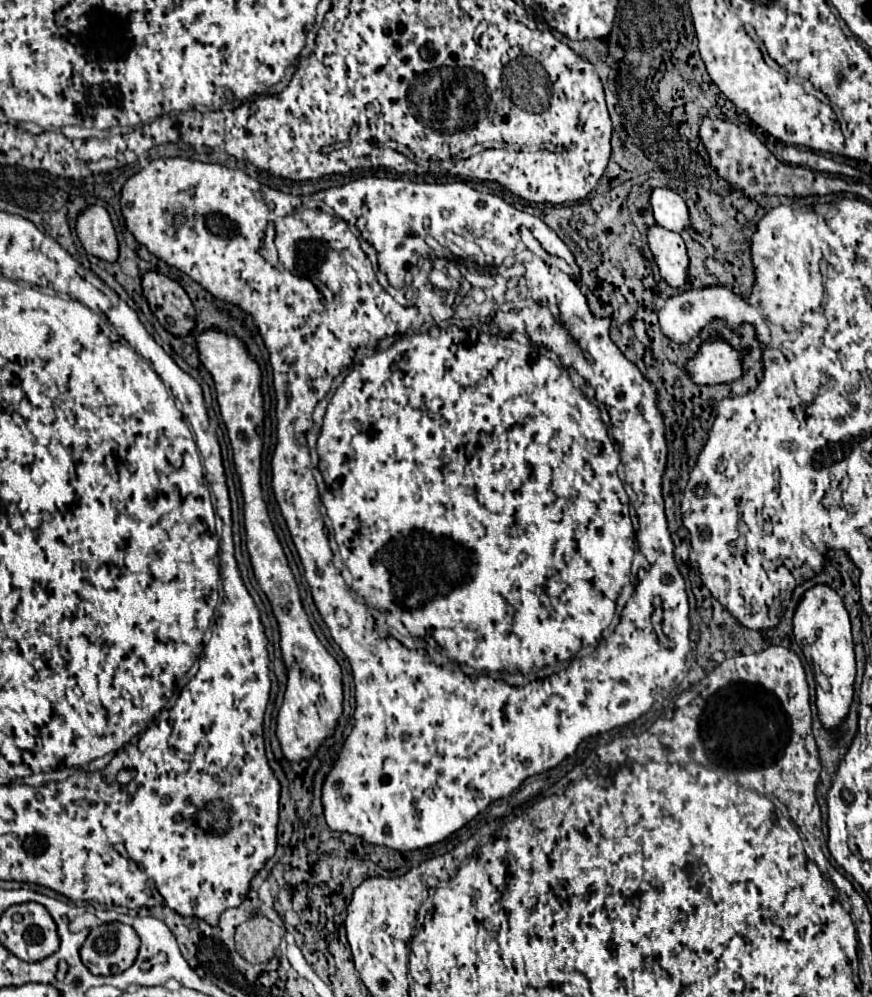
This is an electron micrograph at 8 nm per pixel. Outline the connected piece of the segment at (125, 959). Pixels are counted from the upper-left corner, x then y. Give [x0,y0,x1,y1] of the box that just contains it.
[81,922,137,974]

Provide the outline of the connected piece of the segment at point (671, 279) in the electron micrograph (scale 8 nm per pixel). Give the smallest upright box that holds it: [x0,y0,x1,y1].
[647,224,689,288]

